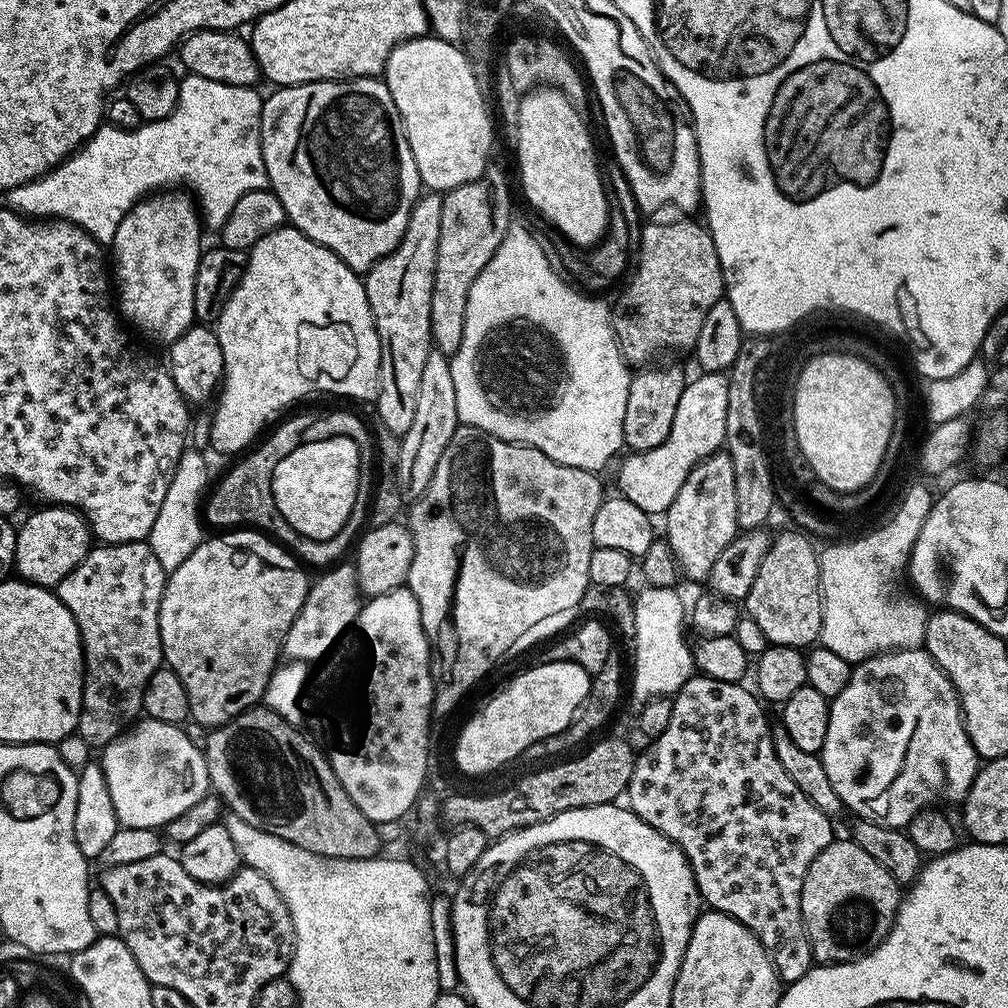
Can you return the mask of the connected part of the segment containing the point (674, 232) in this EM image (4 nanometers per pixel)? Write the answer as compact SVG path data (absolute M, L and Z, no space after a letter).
M696 218L680 219L684 220L660 220L641 230L640 257L635 257L632 281L621 290L616 305L611 305L612 329L629 365L647 365L663 352L695 349L706 313L725 295L711 232L701 221L692 220Z

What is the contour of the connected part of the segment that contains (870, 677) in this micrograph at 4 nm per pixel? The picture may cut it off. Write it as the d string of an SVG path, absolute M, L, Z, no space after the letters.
M924 648L883 652L853 667L846 690L830 701L822 759L826 775L849 813L856 812L852 814L873 820L883 828L901 830L907 829L914 814L933 807L943 792L948 800L963 801L982 767L966 734L958 694L950 678Z

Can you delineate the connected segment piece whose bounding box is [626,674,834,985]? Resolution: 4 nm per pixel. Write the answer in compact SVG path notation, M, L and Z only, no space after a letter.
M703 674L692 675L676 691L675 696L671 697L672 708L670 707L668 712L666 730L662 730L662 734L649 743L652 745L644 753L641 751L637 755L634 774L630 774L626 804L634 815L642 818L642 822L654 826L654 830L658 830L680 847L682 854L688 859L688 865L692 867L701 901L709 909L724 912L738 922L742 922L742 926L750 929L758 938L760 945L766 950L768 957L772 959L772 964L776 967L776 973L779 974L781 981L785 985L790 985L798 978L805 976L814 967L810 942L802 918L802 886L806 878L806 870L810 870L810 862L814 862L814 858L818 858L818 854L822 854L822 850L826 850L826 846L834 839L833 821L826 814L822 814L822 810L818 810L818 806L814 806L814 802L810 802L810 798L806 798L806 794L802 794L802 790L798 790L798 786L794 786L790 774L786 774L786 770L782 770L782 762L778 762L778 754L774 754L772 724L770 719L768 720L767 714L764 713L763 706L765 707L765 705L751 691L748 693L744 687L743 683L731 684Z

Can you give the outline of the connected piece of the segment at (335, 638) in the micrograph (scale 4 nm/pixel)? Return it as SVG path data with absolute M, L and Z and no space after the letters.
M337 563L327 570L321 571L320 576L311 581L308 593L302 602L302 610L291 623L290 630L284 635L281 653L285 659L302 659L314 662L329 655L345 639L356 616L362 607L362 593L356 581L356 569L351 563Z

